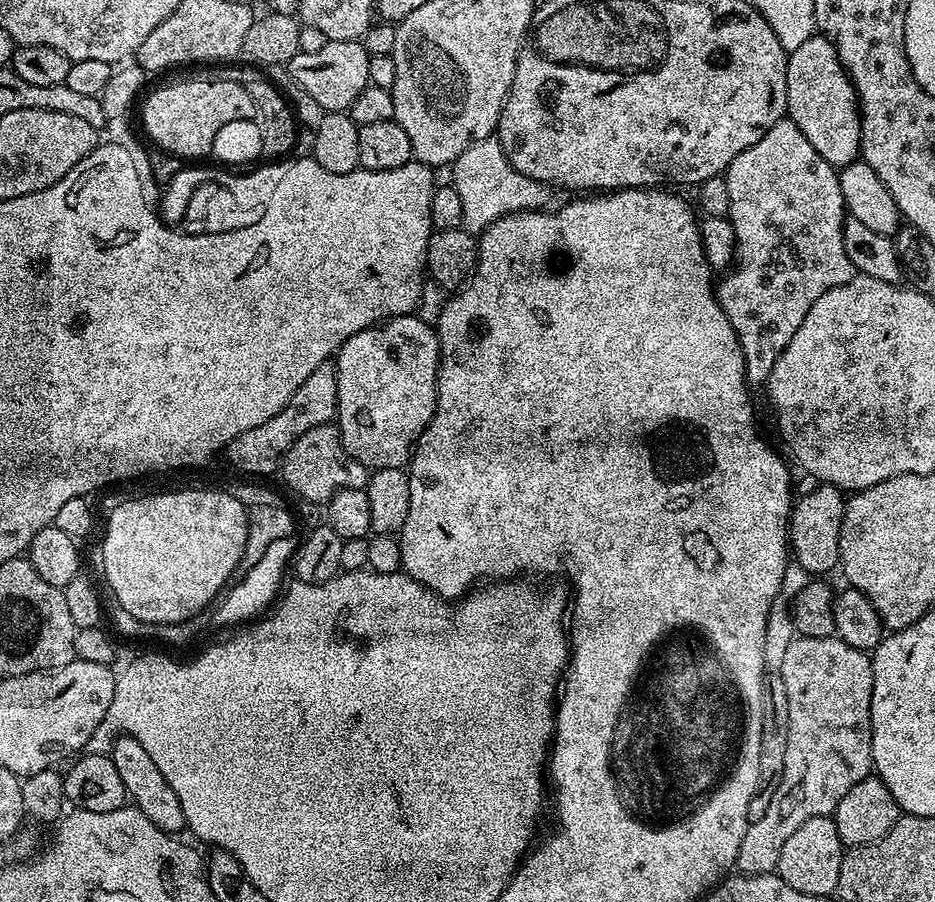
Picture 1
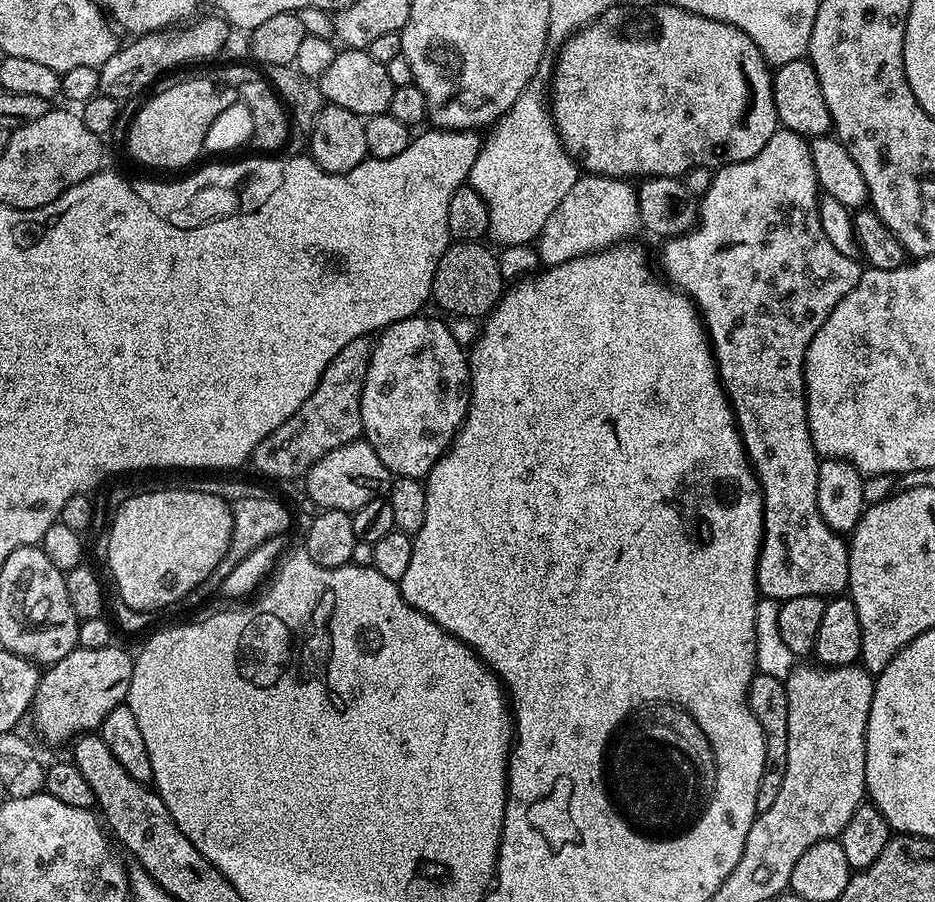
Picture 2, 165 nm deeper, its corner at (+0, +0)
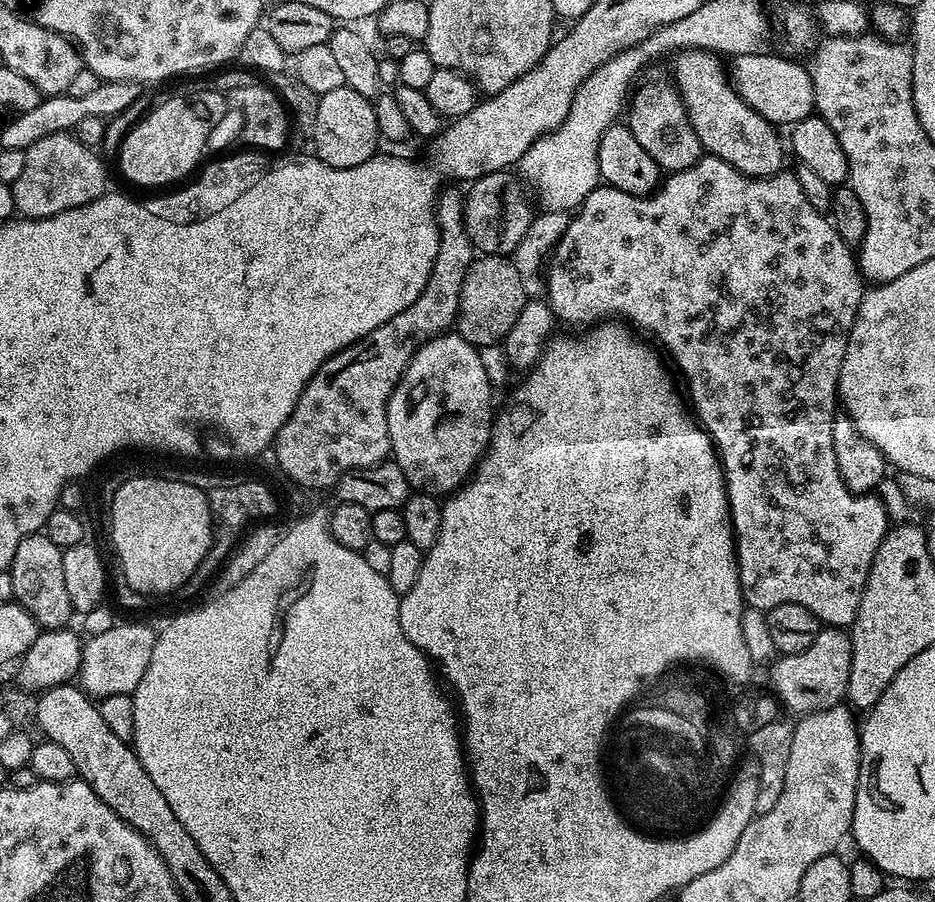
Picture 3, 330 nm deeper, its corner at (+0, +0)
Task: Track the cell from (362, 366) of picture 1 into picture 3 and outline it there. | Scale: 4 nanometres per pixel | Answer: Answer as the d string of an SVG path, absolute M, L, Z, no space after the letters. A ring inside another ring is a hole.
M455 331L432 337L412 355L412 361L400 375L388 403L390 456L402 474L406 474L409 489L444 498L455 492L476 471L476 465L492 441L492 395L494 389L482 367L480 349L466 342Z

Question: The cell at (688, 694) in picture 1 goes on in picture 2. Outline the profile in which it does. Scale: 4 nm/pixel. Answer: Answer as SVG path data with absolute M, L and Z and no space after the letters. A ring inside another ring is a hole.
M652 696L648 700L636 700L612 728L608 728L608 736L604 736L604 744L600 744L600 789L604 792L604 800L608 800L608 808L612 808L612 816L632 832L632 836L640 836L640 840L648 840L648 844L672 844L672 840L684 840L684 836L692 836L696 828L708 816L708 808L712 808L712 800L716 800L716 791L720 788L720 760L716 760L716 744L713 736L708 736L708 728L704 728L700 716L692 712L692 704L684 704L684 700L668 700L668 696Z

